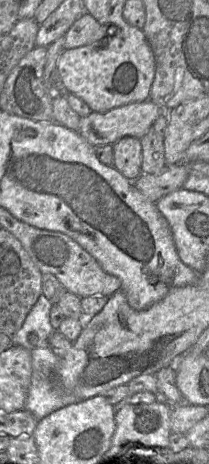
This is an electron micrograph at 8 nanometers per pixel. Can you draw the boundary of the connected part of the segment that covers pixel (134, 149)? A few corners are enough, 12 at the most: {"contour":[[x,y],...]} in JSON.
{"contour":[[141,140],[113,144],[113,166],[134,180],[142,173]]}

